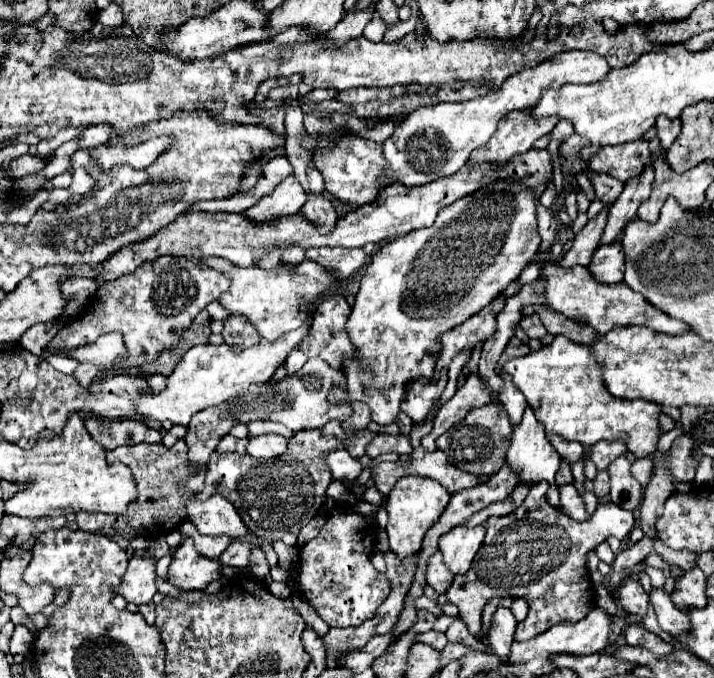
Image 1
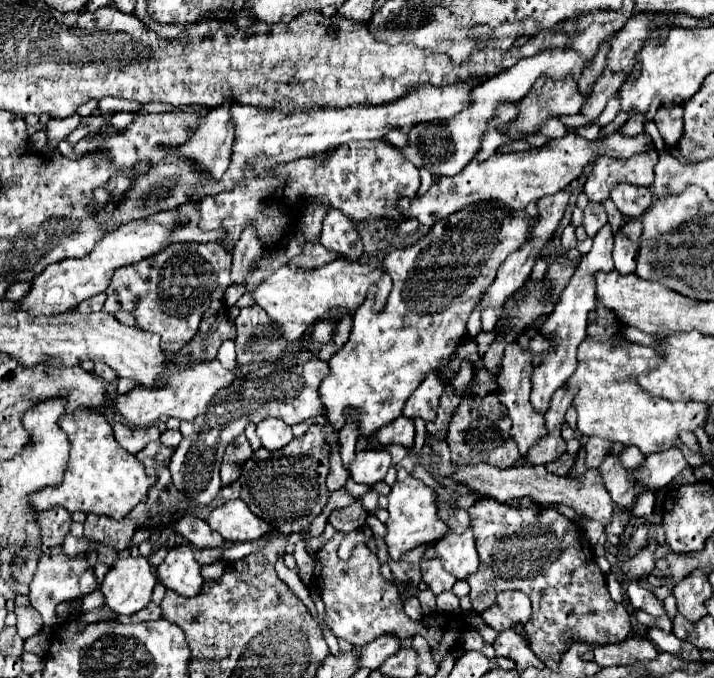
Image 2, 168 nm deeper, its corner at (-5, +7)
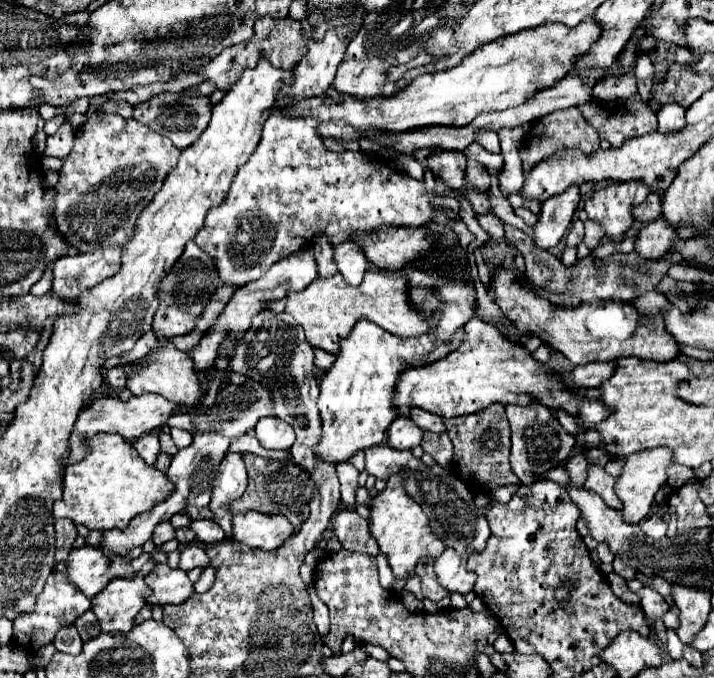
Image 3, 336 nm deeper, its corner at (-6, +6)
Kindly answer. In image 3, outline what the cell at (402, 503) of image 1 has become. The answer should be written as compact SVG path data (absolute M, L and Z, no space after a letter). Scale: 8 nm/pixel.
M393 475L387 481L387 487L383 491L379 491L377 497L373 497L369 511L371 511L369 533L377 539L379 551L387 557L395 579L405 579L415 569L419 559L423 559L423 557L437 559L445 551L443 541L431 533L427 515L421 511L421 507L409 495L405 495L401 479L397 475Z

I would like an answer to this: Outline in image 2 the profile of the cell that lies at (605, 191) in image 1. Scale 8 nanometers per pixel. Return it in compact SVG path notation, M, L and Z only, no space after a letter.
M622 182L620 186L614 186L614 190L610 190L610 198L614 200L616 208L622 210L624 216L638 218L652 204L652 190L644 188L644 186L634 186L634 184Z

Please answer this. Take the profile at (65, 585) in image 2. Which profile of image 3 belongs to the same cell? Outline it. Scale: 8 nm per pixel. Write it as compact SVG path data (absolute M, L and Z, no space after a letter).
M81 547L69 553L69 567L67 577L75 587L79 587L89 599L103 591L111 579L127 579L135 575L131 567L131 557L119 555L103 555L95 547Z

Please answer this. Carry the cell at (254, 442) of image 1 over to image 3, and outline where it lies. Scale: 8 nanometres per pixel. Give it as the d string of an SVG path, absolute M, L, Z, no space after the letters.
M261 417L255 425L255 437L265 449L289 449L295 443L295 431L277 417Z

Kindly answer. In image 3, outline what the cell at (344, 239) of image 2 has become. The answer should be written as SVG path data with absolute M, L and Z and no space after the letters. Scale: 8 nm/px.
M345 241L333 247L335 261L339 265L339 273L345 277L347 283L359 285L367 271L367 259L363 249L355 241Z

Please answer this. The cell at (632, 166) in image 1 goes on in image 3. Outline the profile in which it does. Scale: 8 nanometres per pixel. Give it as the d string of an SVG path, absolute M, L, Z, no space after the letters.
M613 183L605 189L595 191L595 195L585 201L587 217L599 223L607 237L621 243L625 233L633 227L631 207L647 199L649 187L645 183Z

